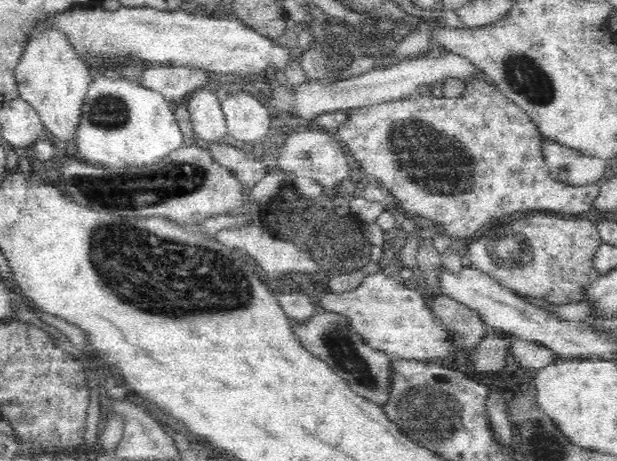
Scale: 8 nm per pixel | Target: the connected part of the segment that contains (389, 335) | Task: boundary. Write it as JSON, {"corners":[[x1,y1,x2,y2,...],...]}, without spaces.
{"corners":[[380,270,375,274,365,275,365,278,354,290,330,292,327,288,327,294,320,294,313,300,314,307,318,309,318,312,342,315,348,321,350,331,360,335,367,346,392,357,394,360,426,362,448,358,454,354,452,345,447,342,449,335,446,333,446,329,436,323,436,319,430,313,428,301,425,296,422,296,420,290,396,283,394,278]]}

